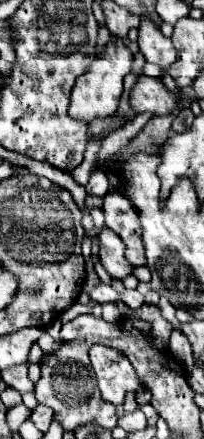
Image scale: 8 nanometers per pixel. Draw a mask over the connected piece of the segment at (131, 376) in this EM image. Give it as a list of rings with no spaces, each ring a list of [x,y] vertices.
[[[93,345],[89,349],[89,357],[99,381],[101,397],[105,401],[111,401],[115,407],[121,407],[129,391],[141,389],[133,365],[117,349],[105,345]]]

